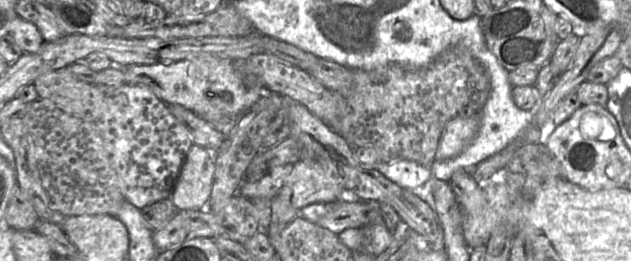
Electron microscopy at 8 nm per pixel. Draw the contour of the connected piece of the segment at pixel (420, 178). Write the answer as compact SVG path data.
M410 160L385 162L374 169L390 181L407 190L424 185L432 177L429 168Z

